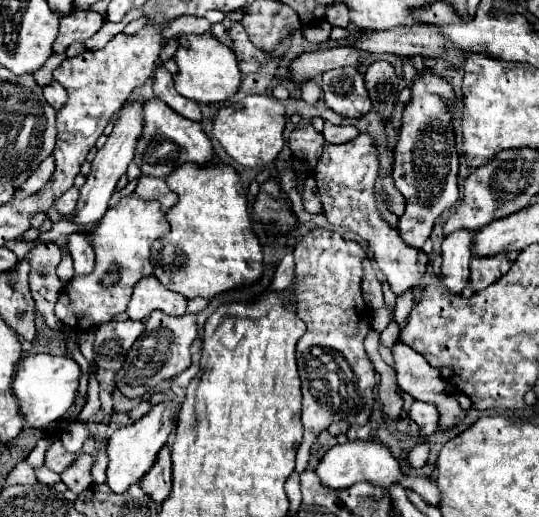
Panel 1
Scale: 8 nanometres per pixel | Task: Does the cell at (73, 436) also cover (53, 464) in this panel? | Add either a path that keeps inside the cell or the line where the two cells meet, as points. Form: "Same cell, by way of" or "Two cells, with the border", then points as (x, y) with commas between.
Two cells, with the border (61, 432), (61, 440), (63, 446), (70, 453), (77, 453)

